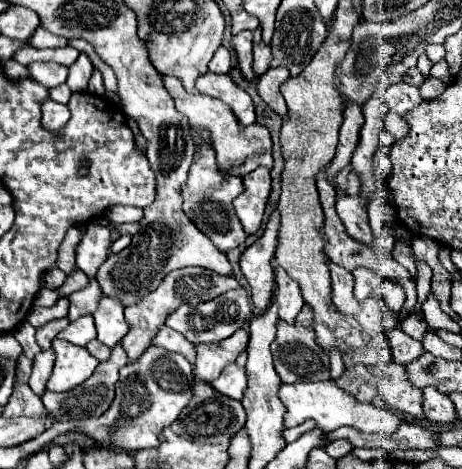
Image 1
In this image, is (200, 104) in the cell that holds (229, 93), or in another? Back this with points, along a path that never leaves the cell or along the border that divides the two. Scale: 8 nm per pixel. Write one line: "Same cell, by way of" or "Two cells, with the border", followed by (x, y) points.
Two cells, with the border (197, 92), (223, 101), (237, 117), (240, 125), (248, 126), (255, 124)

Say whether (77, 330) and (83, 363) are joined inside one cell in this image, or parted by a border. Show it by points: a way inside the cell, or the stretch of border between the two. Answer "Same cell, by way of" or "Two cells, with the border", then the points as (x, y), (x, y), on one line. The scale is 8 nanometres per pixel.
Two cells, with the border (57, 338), (63, 339), (68, 343), (73, 343), (74, 345), (79, 345), (80, 347), (85, 347)

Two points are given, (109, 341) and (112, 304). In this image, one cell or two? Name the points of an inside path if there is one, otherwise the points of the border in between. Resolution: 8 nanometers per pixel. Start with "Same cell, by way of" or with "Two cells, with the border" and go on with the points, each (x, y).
Same cell, by way of (112, 323)

